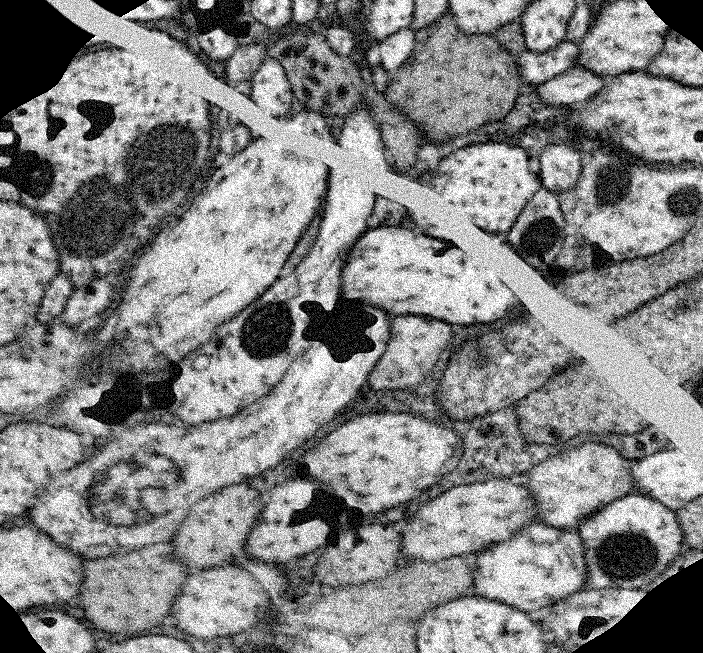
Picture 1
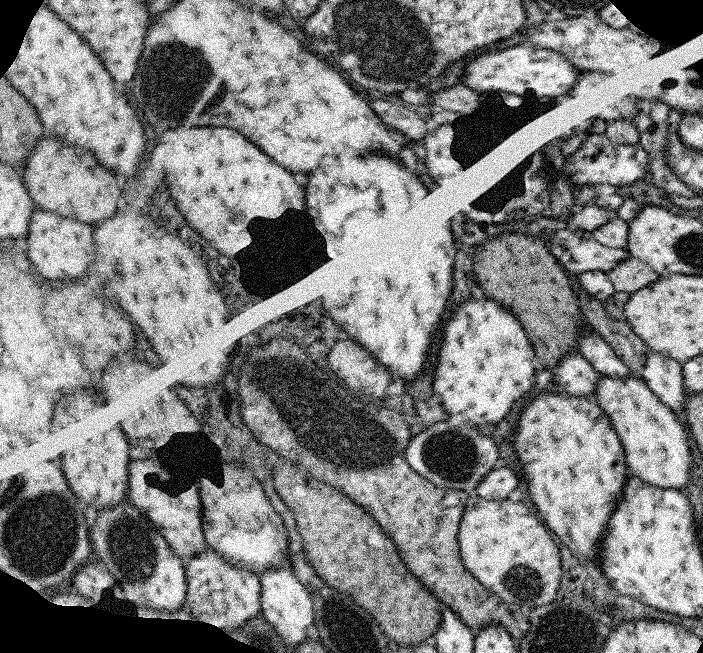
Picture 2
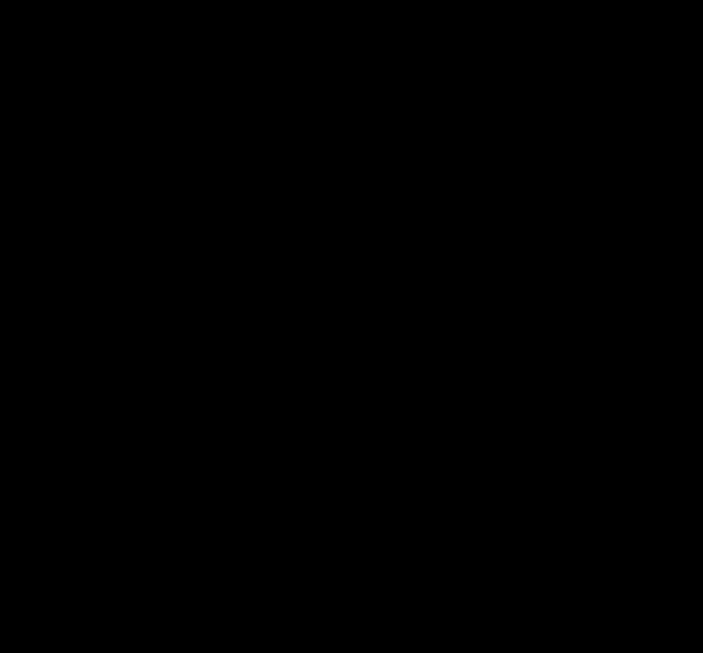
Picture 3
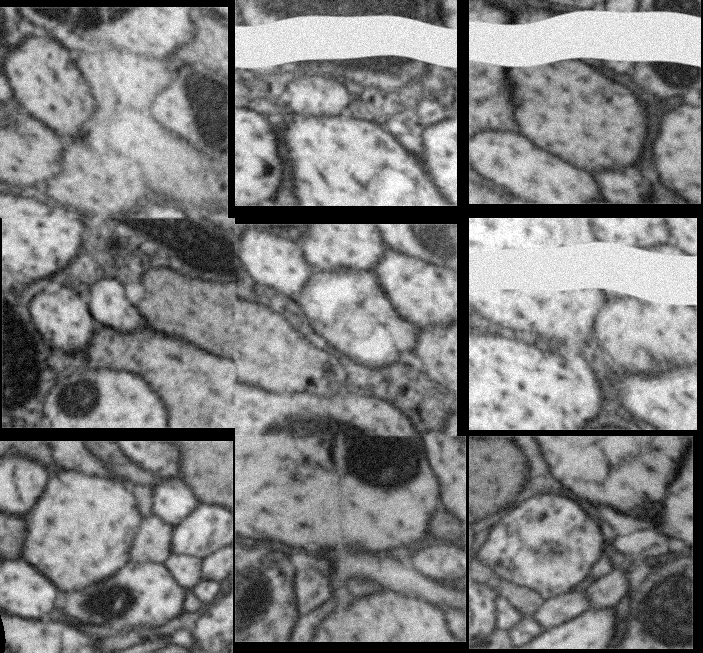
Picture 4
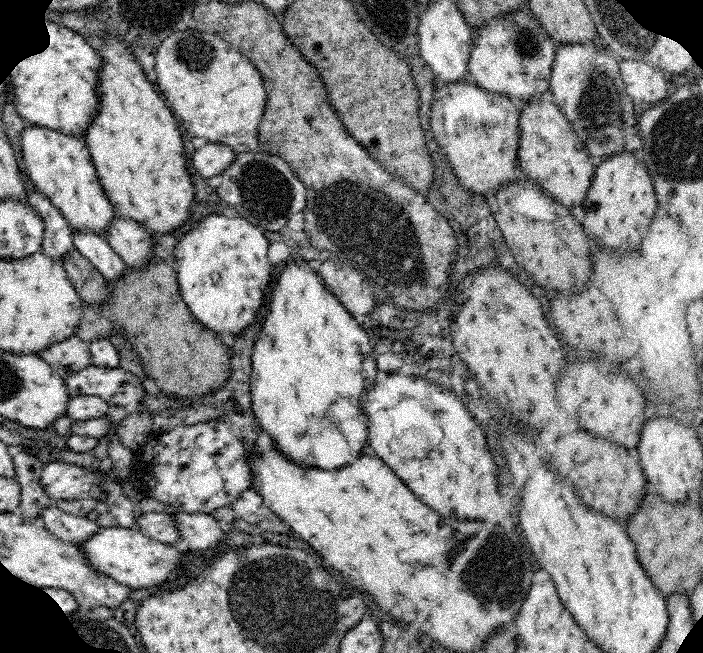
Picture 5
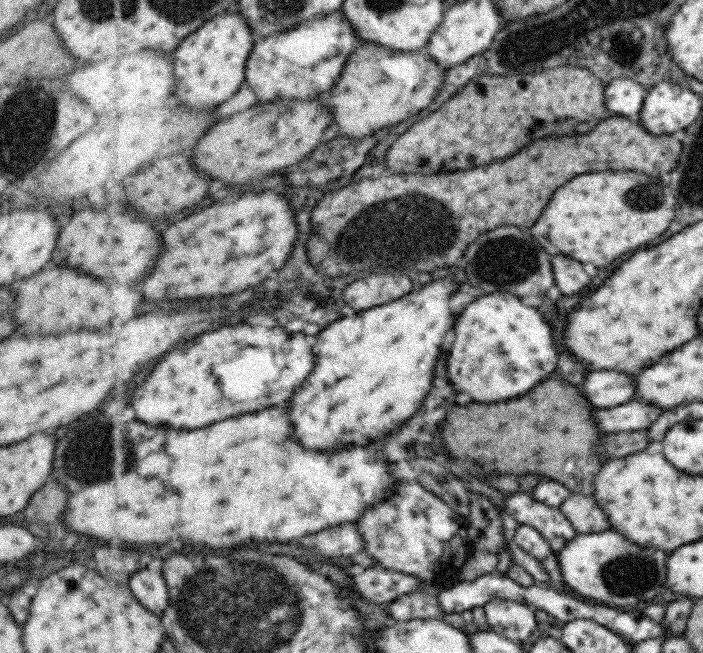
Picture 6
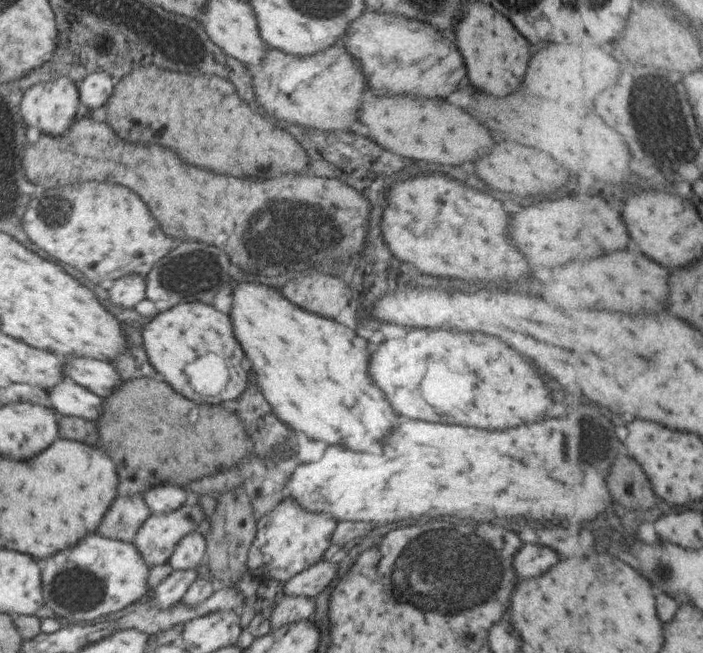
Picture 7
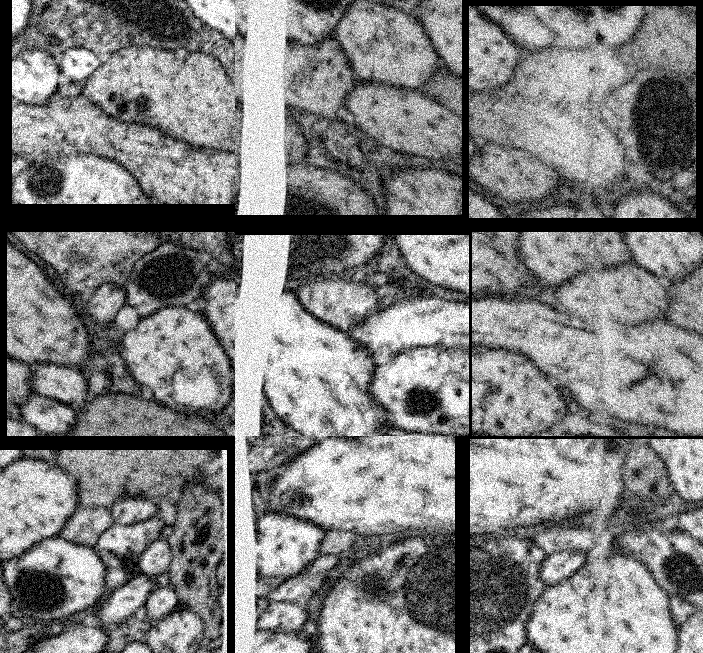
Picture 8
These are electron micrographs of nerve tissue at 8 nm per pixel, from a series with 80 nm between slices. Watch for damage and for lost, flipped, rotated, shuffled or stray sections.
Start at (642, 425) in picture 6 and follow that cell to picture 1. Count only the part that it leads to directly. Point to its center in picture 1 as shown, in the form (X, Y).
(534, 69)

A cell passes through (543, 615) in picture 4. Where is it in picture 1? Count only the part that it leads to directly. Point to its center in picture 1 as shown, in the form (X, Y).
(217, 40)

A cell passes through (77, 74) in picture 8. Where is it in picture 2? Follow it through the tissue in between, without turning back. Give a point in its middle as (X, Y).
(455, 642)

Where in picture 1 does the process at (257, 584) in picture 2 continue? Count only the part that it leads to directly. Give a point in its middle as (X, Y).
(631, 539)

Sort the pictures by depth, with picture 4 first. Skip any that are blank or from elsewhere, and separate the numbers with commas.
4, 2, 5, 6, 7, 8, 1

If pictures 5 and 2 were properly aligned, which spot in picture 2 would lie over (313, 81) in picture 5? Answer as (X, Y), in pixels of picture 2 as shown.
(416, 562)

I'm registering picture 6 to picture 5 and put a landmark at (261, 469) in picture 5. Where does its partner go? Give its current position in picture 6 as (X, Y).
(344, 492)

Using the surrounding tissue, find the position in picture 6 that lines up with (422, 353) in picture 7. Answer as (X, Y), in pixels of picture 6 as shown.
(275, 343)

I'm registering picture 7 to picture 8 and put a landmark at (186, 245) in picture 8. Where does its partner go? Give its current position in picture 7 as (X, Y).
(202, 243)

